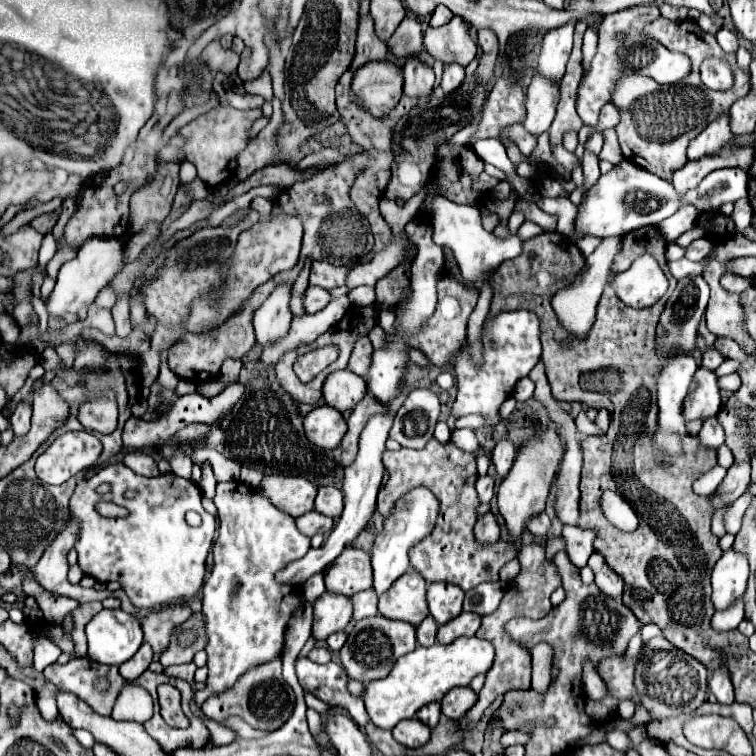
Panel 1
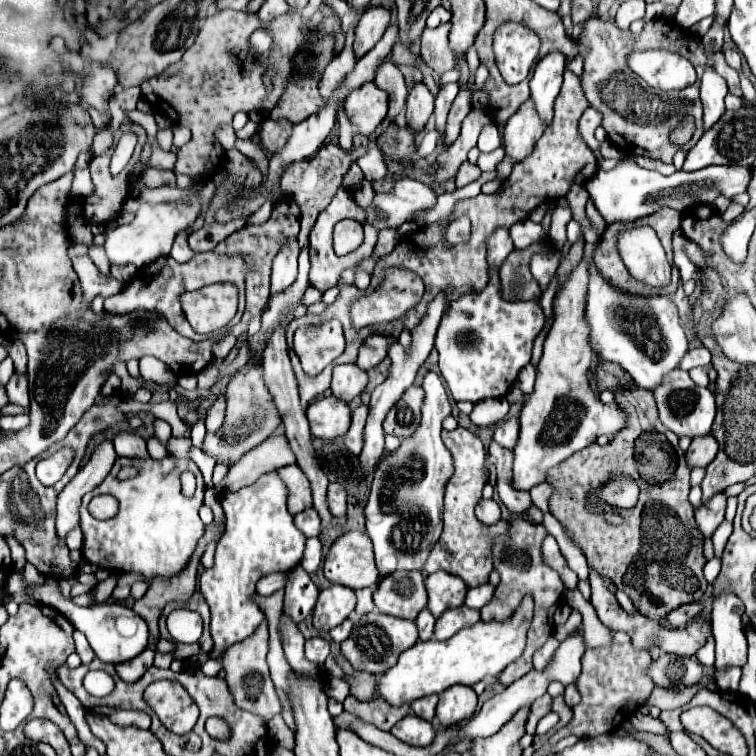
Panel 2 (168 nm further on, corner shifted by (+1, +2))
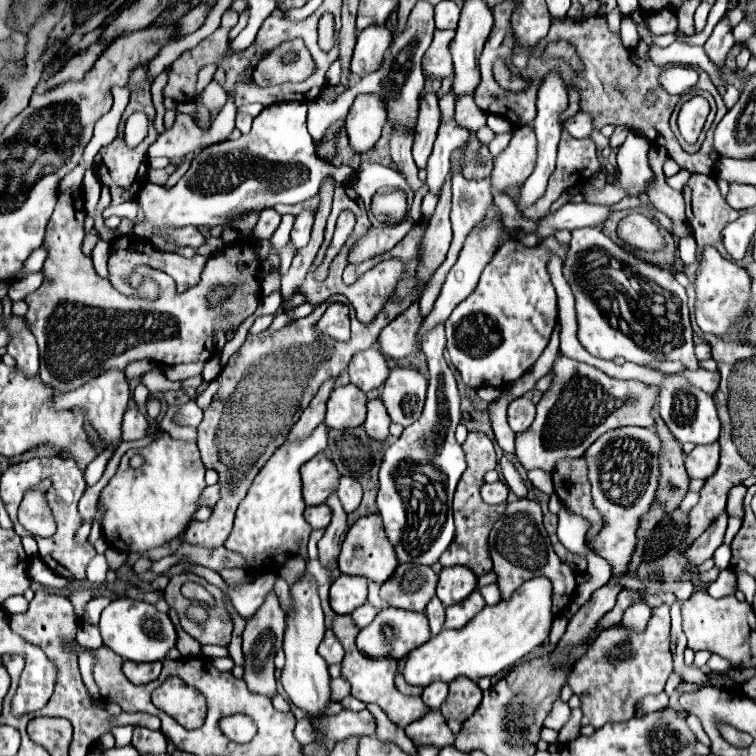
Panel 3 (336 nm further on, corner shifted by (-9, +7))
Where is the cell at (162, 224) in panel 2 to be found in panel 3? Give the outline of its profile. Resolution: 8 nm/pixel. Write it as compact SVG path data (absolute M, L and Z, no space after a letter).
M288 101L288 103L276 103L268 105L252 123L252 131L242 135L236 141L220 141L210 147L204 147L194 159L186 175L170 189L164 191L160 185L146 183L138 195L138 201L144 209L146 221L144 225L136 225L134 233L142 235L144 239L150 239L154 233L154 227L184 227L184 225L196 225L196 227L222 227L222 243L234 245L240 241L238 229L232 227L234 219L240 219L252 211L264 211L278 203L296 205L302 203L318 193L320 181L330 173L330 165L320 161L316 157L316 145L306 129L306 103Z

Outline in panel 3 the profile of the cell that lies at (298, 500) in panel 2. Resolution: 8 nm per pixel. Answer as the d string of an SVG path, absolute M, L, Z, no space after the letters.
M320 453L312 457L302 469L302 483L304 483L304 501L306 505L322 505L326 503L326 497L336 491L340 473L332 459L326 457L326 453Z

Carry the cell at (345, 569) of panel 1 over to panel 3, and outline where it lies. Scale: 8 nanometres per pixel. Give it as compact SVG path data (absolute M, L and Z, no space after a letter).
M374 513L374 515L360 517L348 529L346 539L342 543L342 553L338 557L338 565L340 565L340 571L346 575L362 575L362 577L376 581L376 583L384 583L392 577L394 569L398 567L398 561L396 561L396 553L392 549L392 543L388 541L388 537L384 533L380 515Z

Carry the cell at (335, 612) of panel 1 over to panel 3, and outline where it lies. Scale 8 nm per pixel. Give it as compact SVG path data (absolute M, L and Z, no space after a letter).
M340 575L332 587L330 587L330 605L334 613L346 615L352 613L356 607L366 603L368 593L368 581L364 577L352 577L352 575Z

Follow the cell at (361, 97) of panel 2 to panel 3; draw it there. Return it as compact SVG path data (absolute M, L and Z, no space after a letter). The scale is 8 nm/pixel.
M358 95L346 117L346 133L350 147L356 155L370 151L380 139L382 127L386 125L386 105L374 95Z

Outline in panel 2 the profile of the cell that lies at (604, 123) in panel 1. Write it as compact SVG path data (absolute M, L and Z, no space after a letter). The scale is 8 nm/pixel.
M586 108L586 112L580 118L580 126L578 128L580 128L580 134L586 140L586 144L590 148L594 148L594 150L598 150L598 146L600 146L600 144L594 142L594 130L600 124L602 124L602 114L598 114L598 110L594 110L594 108Z

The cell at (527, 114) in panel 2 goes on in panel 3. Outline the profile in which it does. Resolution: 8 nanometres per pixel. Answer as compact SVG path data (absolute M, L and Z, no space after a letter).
M520 125L514 131L508 147L496 157L492 171L492 187L498 193L506 193L510 187L520 187L536 165L536 135L528 125Z

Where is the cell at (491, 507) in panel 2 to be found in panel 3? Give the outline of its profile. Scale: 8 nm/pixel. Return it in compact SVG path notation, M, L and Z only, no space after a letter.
M496 481L496 483L484 483L482 485L482 499L490 505L498 505L498 503L506 503L506 497L508 497L508 485L502 483L502 481Z

